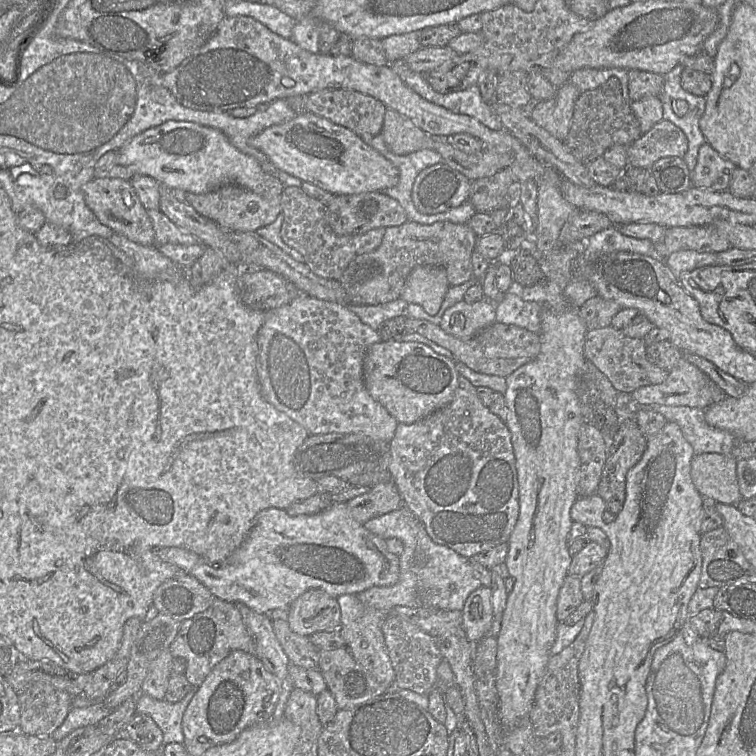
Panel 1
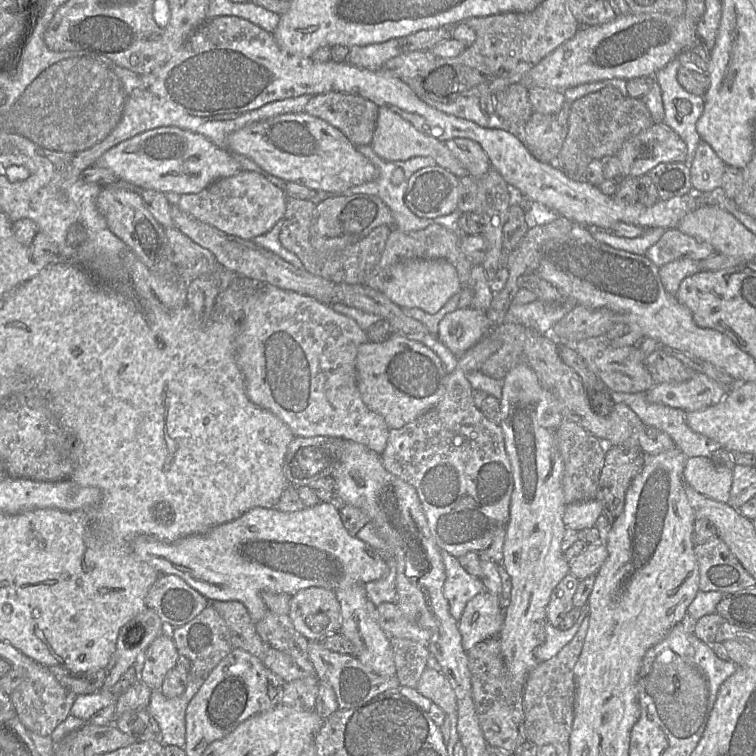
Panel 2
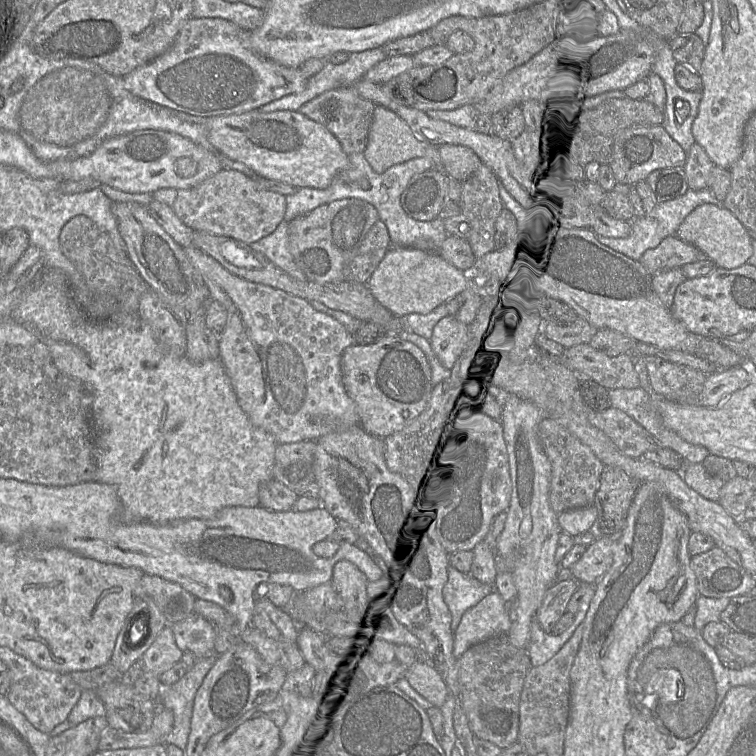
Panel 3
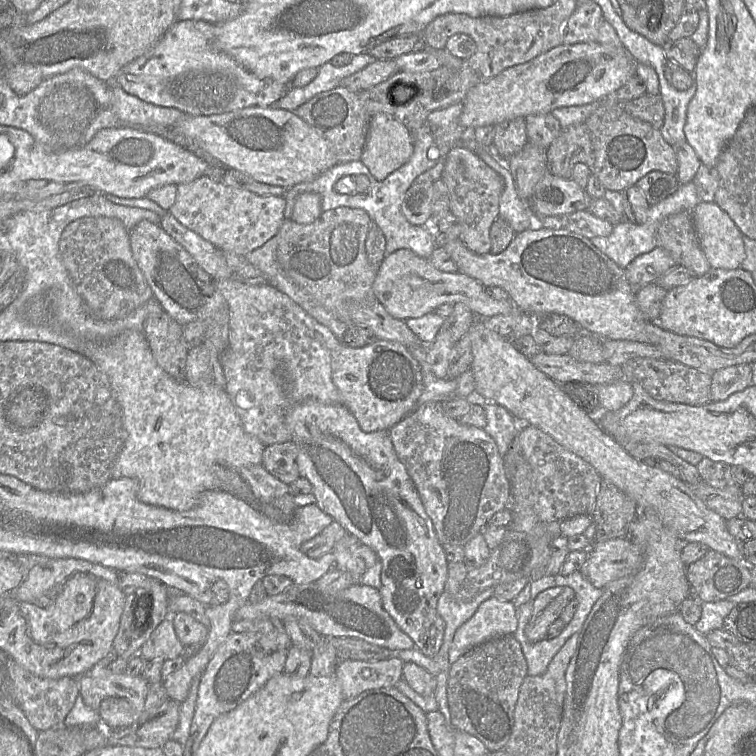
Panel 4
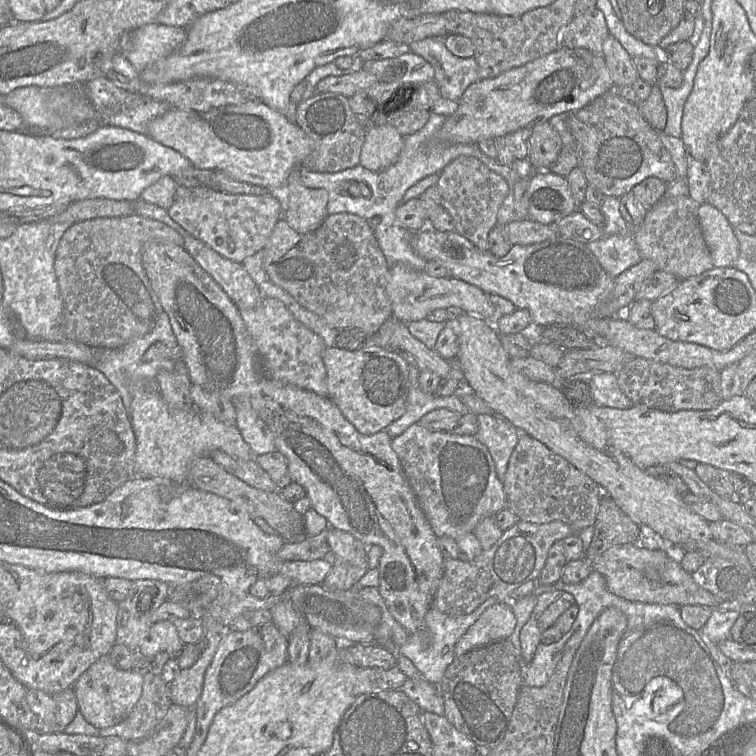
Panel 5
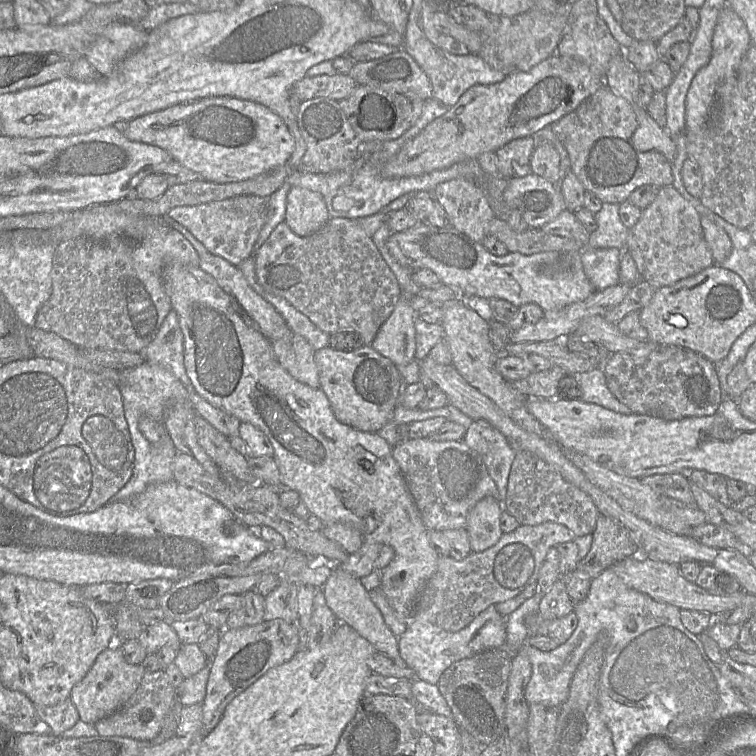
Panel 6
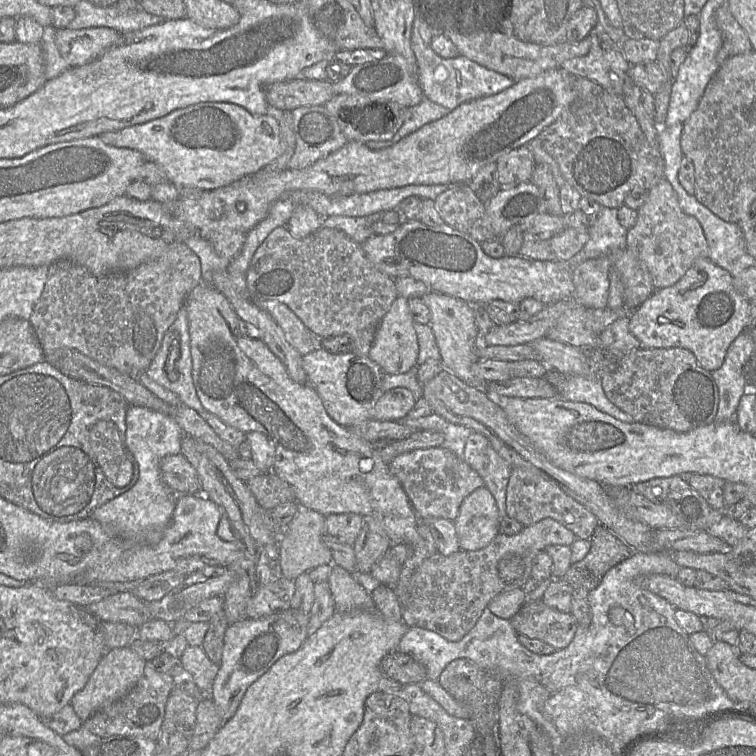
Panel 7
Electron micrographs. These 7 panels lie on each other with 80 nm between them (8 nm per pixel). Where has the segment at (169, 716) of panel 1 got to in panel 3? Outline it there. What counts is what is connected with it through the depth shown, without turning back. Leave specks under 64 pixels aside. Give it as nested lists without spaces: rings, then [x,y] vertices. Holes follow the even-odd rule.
[[[213,655],[196,660],[177,683],[163,687],[159,692],[158,704],[171,710],[174,715],[173,728],[165,739],[165,745],[174,744],[184,751],[189,737],[196,692],[216,658],[217,655]]]

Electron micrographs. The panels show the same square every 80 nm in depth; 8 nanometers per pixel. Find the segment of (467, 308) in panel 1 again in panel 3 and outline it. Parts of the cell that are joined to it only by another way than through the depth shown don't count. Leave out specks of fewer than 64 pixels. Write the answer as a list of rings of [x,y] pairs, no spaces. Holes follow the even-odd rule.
[[[447,315],[439,320],[433,329],[430,339],[432,350],[440,363],[450,371],[461,353],[466,349],[468,329],[469,326],[458,321],[454,315]]]

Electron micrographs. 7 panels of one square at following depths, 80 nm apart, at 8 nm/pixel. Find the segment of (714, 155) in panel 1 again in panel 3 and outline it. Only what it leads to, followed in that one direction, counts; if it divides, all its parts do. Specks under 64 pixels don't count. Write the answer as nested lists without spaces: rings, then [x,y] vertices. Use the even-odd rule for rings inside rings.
[[[695,142],[686,156],[684,165],[689,189],[694,191],[707,189],[713,167],[714,164],[703,147]]]

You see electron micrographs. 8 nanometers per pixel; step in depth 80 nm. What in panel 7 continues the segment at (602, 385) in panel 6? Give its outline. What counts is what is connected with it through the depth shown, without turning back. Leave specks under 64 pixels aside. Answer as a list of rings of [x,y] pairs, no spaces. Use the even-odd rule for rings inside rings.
[[[569,376],[558,397],[571,402],[590,404],[599,411],[625,423],[635,422],[629,414],[609,401],[599,377]]]

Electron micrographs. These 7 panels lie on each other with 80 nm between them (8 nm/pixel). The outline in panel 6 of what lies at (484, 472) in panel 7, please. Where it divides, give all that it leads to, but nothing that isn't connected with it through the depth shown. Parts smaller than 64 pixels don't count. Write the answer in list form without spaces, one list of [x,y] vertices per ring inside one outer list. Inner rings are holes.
[[[485,420],[473,421],[463,441],[482,457],[488,474],[496,484],[499,502],[502,502],[505,509],[508,478],[516,450],[501,432]]]

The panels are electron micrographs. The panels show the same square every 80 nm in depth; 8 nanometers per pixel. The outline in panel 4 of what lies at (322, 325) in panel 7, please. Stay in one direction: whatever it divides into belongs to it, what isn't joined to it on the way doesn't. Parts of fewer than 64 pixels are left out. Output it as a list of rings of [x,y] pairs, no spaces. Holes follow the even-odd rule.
[[[343,206],[323,211],[320,217],[310,224],[284,219],[275,235],[278,242],[277,261],[283,272],[314,302],[348,324],[352,303],[372,302],[375,299],[373,284],[378,269],[369,263],[365,249],[371,225],[372,220],[365,210]]]

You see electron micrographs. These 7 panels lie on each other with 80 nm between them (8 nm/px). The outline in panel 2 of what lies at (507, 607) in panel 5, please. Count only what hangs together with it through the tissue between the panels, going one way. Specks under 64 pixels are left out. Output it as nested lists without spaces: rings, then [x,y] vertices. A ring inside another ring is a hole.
[[[487,590],[474,596],[458,622],[463,649],[468,651],[478,642],[498,636],[503,620],[501,598]]]

